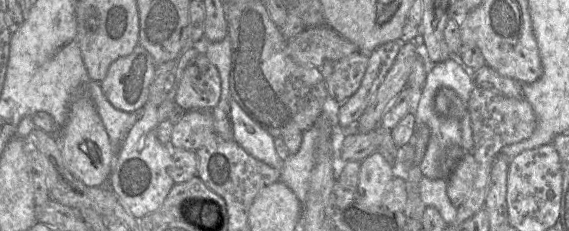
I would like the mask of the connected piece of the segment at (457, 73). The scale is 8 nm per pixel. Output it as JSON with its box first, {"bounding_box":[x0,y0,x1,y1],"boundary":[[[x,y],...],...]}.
{"bounding_box":[419,58,476,106],"boundary":[[[450,58],[430,65],[419,102],[423,102],[424,105],[424,102],[434,100],[436,92],[442,87],[453,89],[467,106],[471,92],[476,85],[470,69],[460,65],[456,59]]]}

